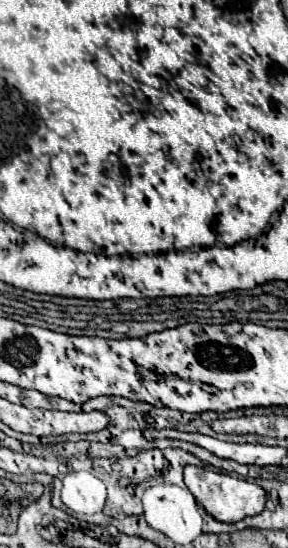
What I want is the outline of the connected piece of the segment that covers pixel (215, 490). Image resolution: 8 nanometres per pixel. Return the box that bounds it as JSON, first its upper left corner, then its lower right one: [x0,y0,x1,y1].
[185,465,267,523]

